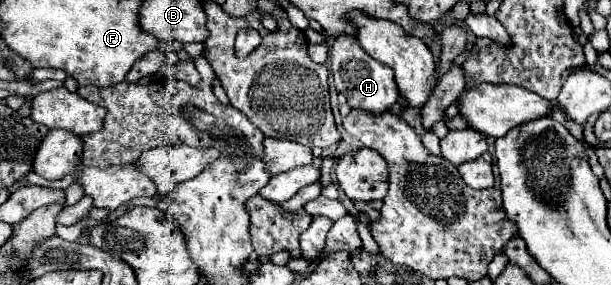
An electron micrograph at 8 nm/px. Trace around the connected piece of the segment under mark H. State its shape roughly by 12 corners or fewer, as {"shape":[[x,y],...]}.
{"shape":[[353,36],[331,46],[335,88],[353,110],[389,112],[393,70]]}

